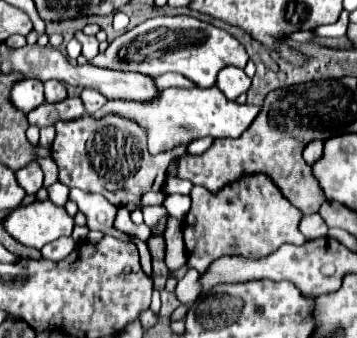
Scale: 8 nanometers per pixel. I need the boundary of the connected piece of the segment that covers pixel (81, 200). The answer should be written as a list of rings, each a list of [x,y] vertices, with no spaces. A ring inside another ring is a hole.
[[[70,189],[70,201],[74,201],[78,205],[78,209],[86,215],[88,227],[92,231],[102,231],[102,233],[110,233],[114,237],[128,239],[124,233],[120,233],[112,227],[118,209],[112,203],[108,203],[106,197],[84,193],[80,189]]]

